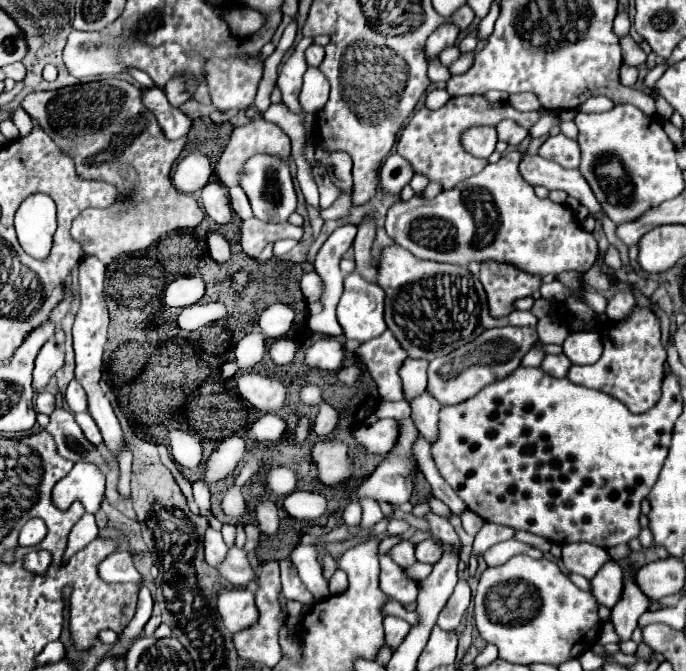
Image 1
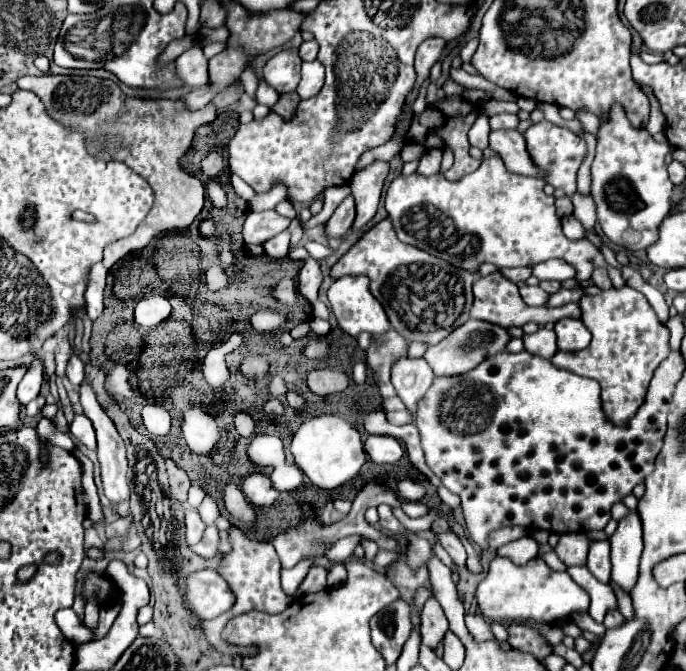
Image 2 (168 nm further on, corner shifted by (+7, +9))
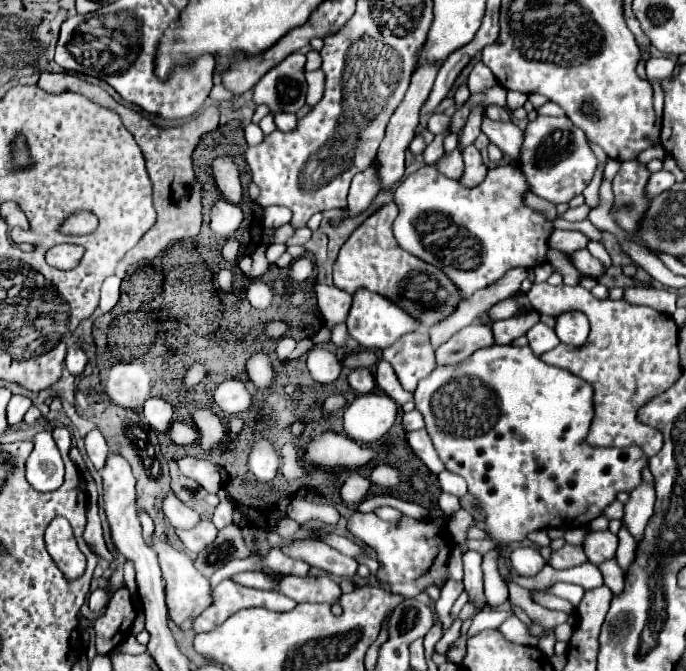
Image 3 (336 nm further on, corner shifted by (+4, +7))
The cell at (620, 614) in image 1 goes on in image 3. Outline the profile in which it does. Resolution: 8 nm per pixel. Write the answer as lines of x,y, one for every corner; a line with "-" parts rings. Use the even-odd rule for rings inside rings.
640,483
632,493
630,501
624,505
624,517
622,523
630,531
630,535
640,543
644,539
644,529
648,525
648,519
652,517
654,509
654,485

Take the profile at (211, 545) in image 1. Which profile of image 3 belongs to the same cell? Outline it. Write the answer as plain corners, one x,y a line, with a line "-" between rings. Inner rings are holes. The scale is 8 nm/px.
168,495
164,499
164,515
170,519
170,523
176,527
176,529
192,529
200,523
200,515
190,509
188,505
184,505
182,501
178,501
174,495

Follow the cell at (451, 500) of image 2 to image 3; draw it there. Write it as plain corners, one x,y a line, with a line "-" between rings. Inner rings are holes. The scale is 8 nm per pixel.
442,471
438,475
438,481
440,481
440,489
446,491
446,493
452,493
456,497
466,495
466,483
464,483
462,477
458,477
454,473
448,473
448,471

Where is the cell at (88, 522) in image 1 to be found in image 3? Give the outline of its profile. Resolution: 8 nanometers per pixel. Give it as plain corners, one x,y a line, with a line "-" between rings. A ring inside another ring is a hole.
108,585
108,587
104,587
104,589
96,589
96,591
92,591
92,593
90,593
90,597
88,597
90,611
96,611
96,613
100,613
100,611
106,607
108,593
110,593
110,585

